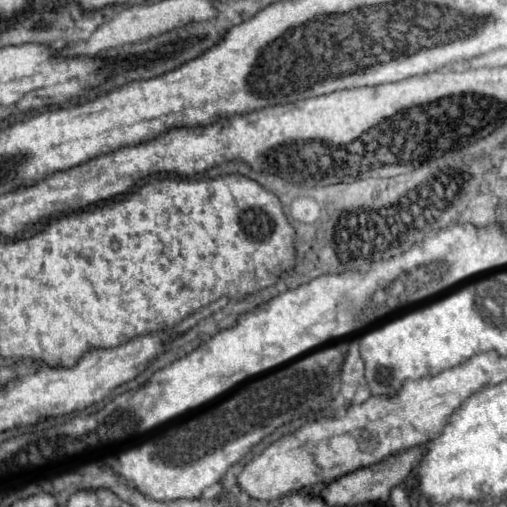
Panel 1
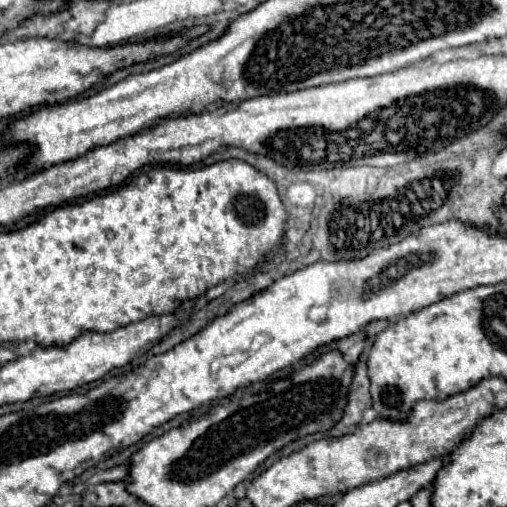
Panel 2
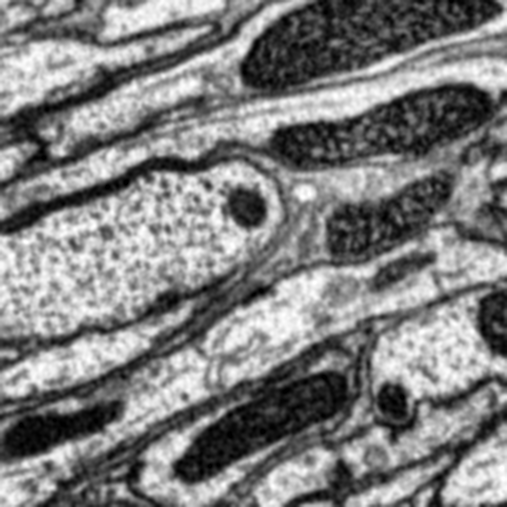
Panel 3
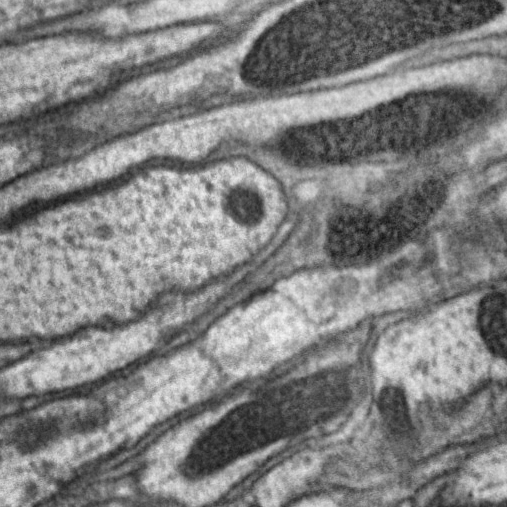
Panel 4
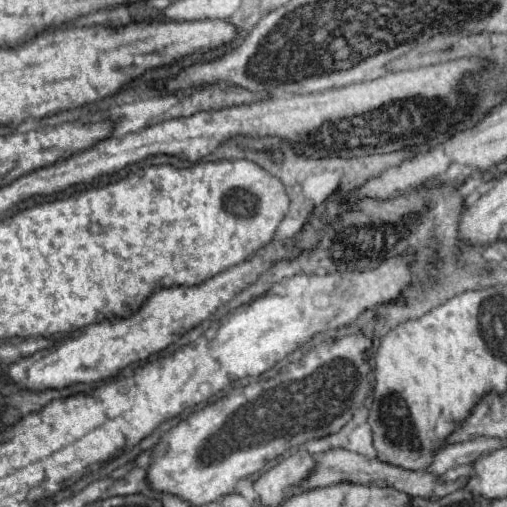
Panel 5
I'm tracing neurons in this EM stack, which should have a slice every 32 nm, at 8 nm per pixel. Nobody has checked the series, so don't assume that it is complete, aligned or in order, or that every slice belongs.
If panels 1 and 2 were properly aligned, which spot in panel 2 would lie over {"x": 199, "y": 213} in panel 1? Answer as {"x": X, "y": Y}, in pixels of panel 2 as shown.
{"x": 195, "y": 202}

